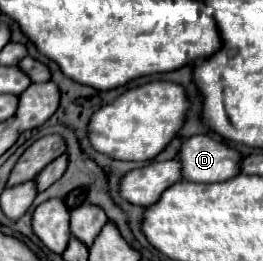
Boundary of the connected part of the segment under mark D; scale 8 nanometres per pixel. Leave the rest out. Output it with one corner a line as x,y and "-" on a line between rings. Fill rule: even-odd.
206,134
192,136
180,144
178,162
184,180
190,182
224,182
238,174
240,154
212,140

